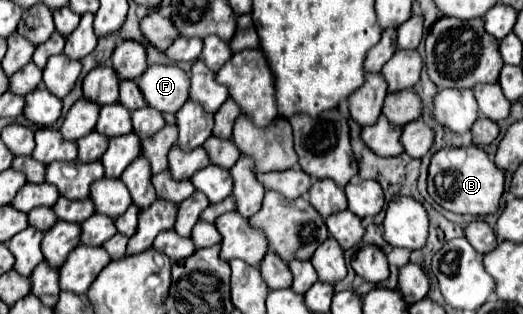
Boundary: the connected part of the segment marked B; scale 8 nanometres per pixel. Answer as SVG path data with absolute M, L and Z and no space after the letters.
M443 148L433 154L429 164L429 178L427 178L427 192L429 196L445 210L455 214L471 214L471 216L485 216L493 214L499 208L499 198L503 194L505 174L501 168L495 168L495 162L477 148Z

